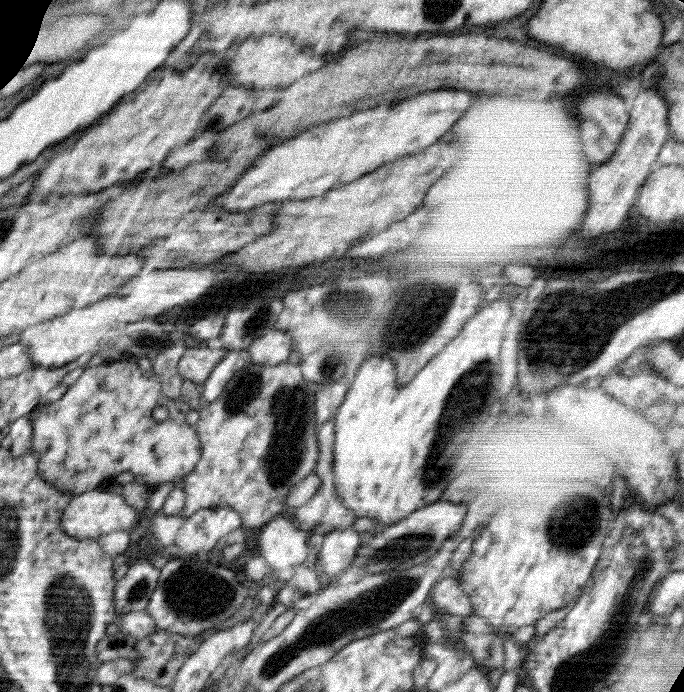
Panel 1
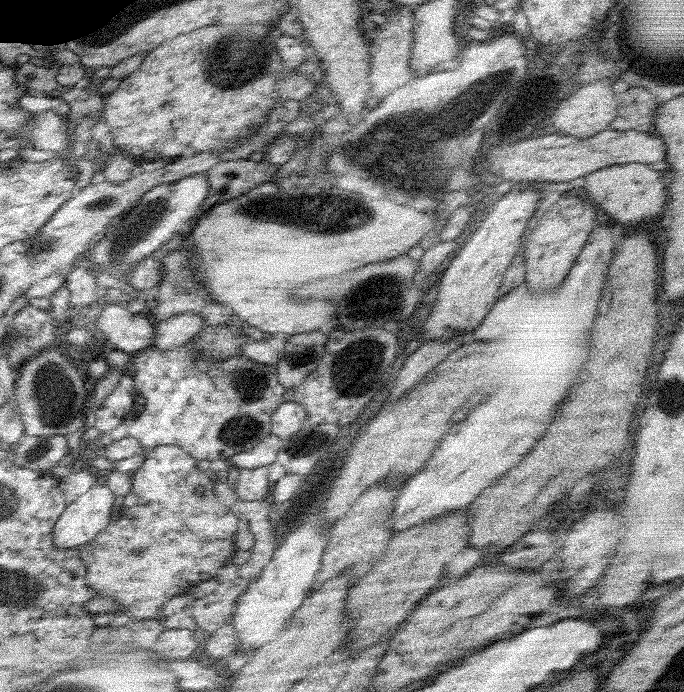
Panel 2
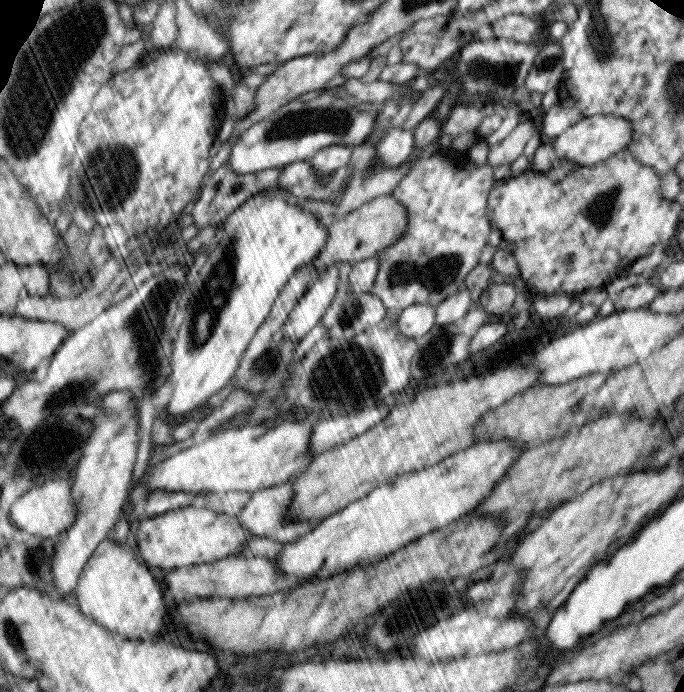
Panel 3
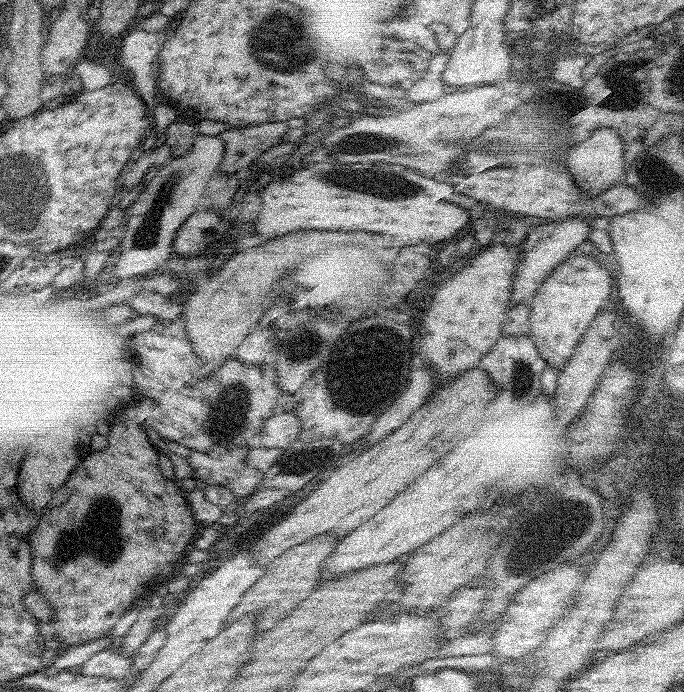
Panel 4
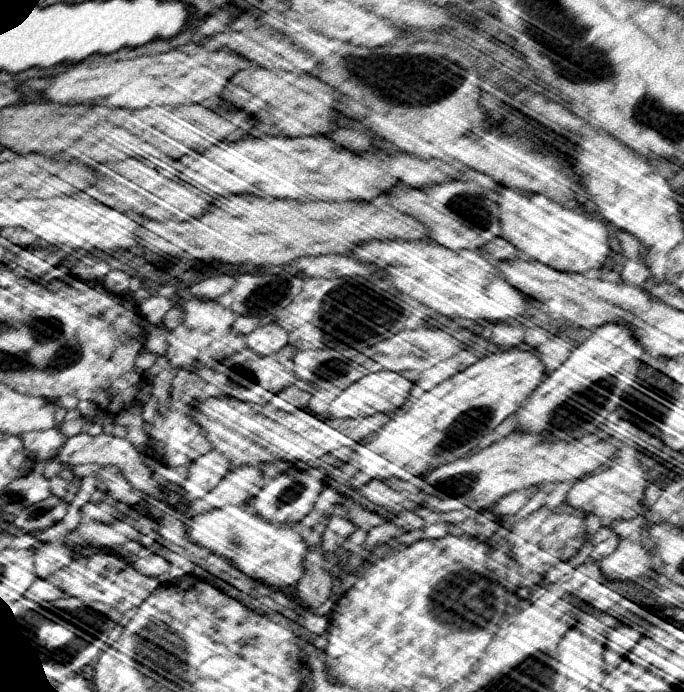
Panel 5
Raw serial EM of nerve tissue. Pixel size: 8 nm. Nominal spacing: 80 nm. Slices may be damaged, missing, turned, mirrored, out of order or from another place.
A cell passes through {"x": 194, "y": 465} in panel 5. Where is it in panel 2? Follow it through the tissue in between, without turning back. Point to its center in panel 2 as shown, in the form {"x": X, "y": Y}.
{"x": 124, "y": 331}

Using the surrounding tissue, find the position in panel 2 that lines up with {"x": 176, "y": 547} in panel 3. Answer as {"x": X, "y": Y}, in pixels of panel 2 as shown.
{"x": 571, "y": 238}

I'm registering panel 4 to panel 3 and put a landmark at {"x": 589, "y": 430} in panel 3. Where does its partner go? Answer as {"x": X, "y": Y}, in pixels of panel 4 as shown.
{"x": 300, "y": 608}

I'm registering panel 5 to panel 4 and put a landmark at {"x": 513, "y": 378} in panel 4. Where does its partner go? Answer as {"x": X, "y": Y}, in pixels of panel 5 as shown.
{"x": 466, "y": 216}

